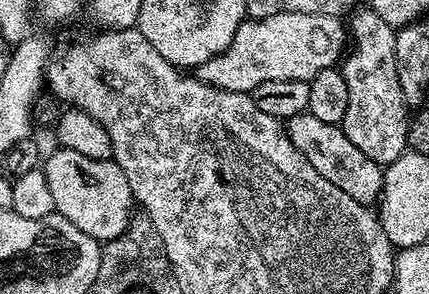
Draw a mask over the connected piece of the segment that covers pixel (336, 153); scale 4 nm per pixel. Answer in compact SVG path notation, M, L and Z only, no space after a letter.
M307 111L289 118L284 128L292 139L296 151L300 151L300 155L304 155L304 159L308 159L308 163L312 163L312 167L316 167L316 171L320 171L320 175L328 179L328 183L340 187L344 195L352 195L356 203L367 207L373 206L381 198L383 166L368 159L368 155L364 155L360 147L355 147L352 139L344 135L341 127L332 123L323 123L320 119L316 119L316 115Z

